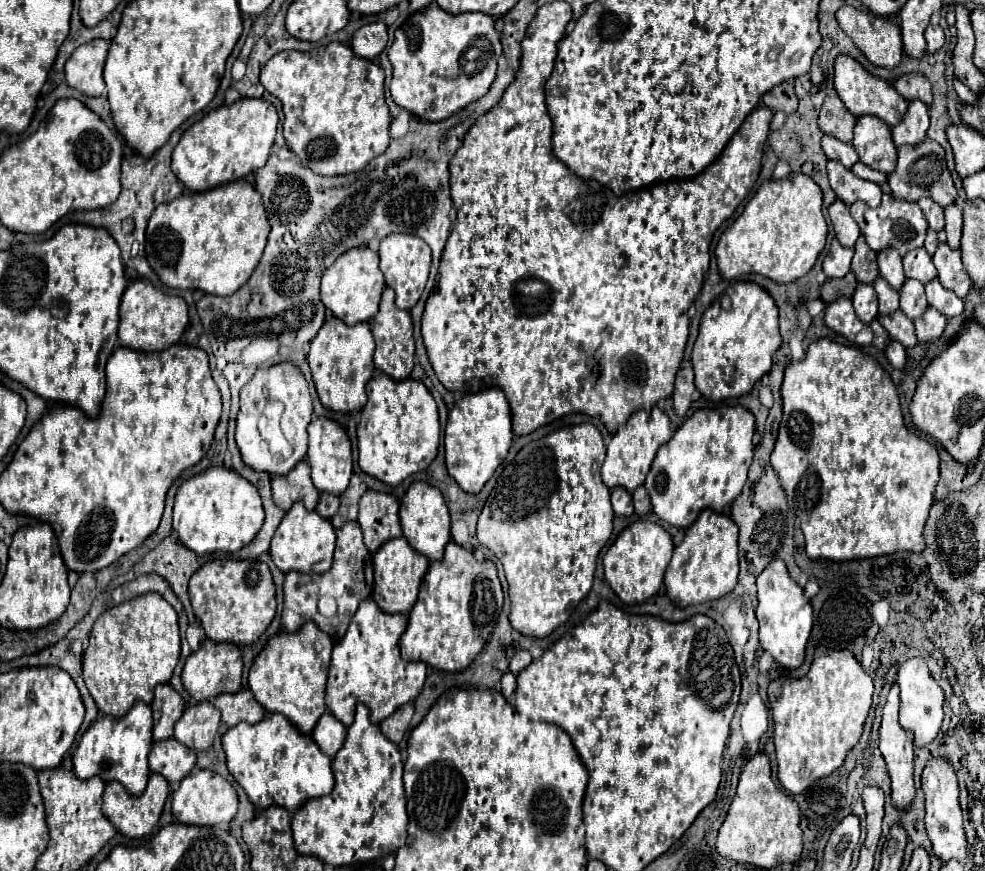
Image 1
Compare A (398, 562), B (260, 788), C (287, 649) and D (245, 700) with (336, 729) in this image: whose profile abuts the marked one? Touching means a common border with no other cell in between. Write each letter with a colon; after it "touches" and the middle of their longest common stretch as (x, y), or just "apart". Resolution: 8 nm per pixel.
A: apart
B: touches (319, 747)
C: touches (318, 721)
D: apart

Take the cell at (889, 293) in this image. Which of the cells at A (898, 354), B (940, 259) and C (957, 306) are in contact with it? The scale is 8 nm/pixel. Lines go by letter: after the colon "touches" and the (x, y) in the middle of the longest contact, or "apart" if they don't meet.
A: apart
B: apart
C: apart

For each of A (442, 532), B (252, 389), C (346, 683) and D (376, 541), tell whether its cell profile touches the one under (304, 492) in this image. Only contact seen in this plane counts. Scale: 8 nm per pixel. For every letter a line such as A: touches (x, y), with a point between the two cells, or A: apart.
A: apart
B: touches (289, 470)
C: apart
D: apart

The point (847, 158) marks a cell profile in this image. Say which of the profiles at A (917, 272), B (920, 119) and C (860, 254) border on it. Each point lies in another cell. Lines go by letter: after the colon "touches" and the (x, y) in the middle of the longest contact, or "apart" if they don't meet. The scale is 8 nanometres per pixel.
A: apart
B: apart
C: apart

